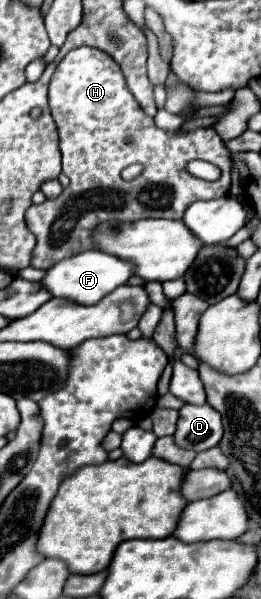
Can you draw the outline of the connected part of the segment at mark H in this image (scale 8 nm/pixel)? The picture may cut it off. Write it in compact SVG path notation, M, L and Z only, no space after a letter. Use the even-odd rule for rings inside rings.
M95 48L71 50L61 60L61 64L55 70L55 76L51 78L49 106L51 106L51 116L55 118L55 124L59 128L63 174L67 174L71 182L59 198L45 200L39 206L31 206L25 214L27 228L37 238L37 246L33 250L33 264L41 264L41 270L47 270L53 264L69 256L75 256L79 252L95 250L93 230L101 222L107 220L135 222L141 218L183 218L187 206L197 200L213 200L213 198L229 196L231 154L227 152L227 148L223 148L223 140L217 136L217 132L213 128L199 128L185 136L177 136L175 132L165 132L157 128L153 118L139 108L137 100L133 98L131 90L125 84L125 76L121 68L105 52L99 52ZM127 138L133 138L133 142L127 144ZM191 158L201 158L221 168L221 178L215 182L193 178L185 170ZM129 164L145 166L145 172L133 182L125 182L121 178L121 170L127 168Z

